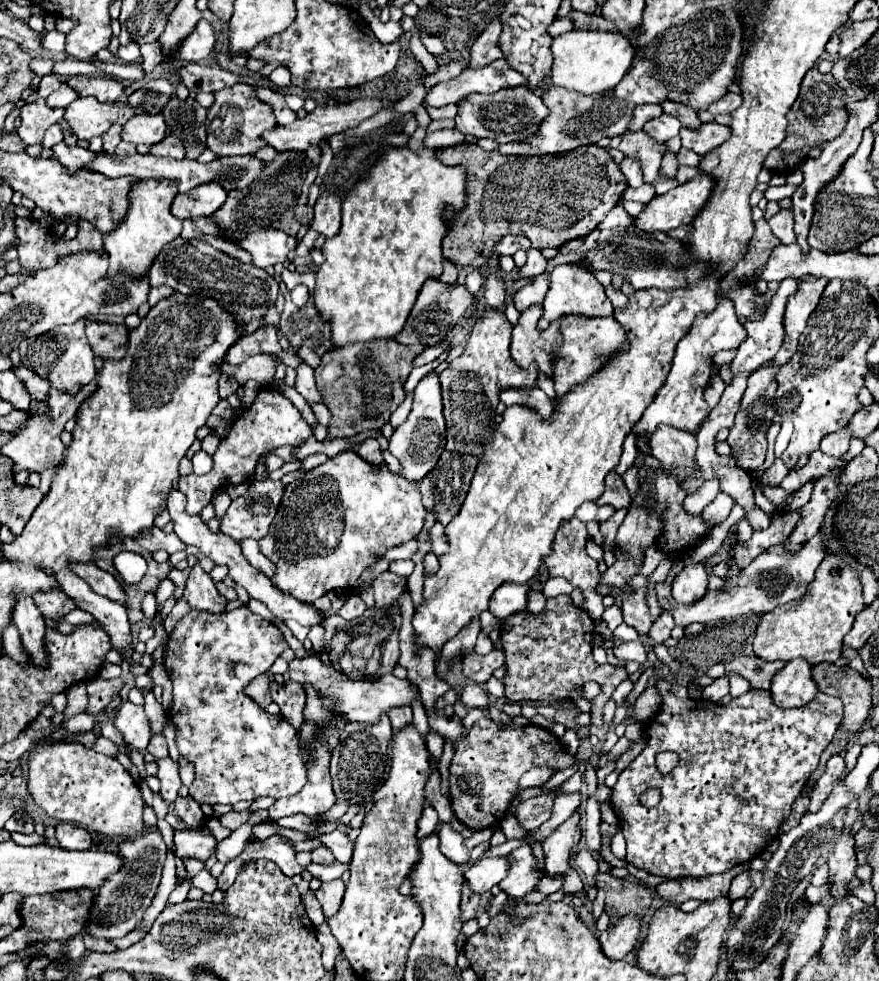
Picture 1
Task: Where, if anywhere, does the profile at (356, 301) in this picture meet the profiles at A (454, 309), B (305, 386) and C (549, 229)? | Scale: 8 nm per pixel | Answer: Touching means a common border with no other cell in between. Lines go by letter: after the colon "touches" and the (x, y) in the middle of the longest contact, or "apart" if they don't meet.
A: touches (413, 305)
B: apart
C: touches (465, 175)

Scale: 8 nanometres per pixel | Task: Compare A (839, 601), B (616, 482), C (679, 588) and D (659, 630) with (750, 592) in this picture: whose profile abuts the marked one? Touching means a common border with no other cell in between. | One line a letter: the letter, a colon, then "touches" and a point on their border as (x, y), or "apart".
A: touches (802, 595)
B: apart
C: touches (675, 599)
D: touches (671, 614)

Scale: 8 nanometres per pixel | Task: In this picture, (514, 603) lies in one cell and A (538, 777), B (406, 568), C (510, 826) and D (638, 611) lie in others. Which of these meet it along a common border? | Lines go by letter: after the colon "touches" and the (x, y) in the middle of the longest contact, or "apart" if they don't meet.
A: apart
B: apart
C: apart
D: apart

